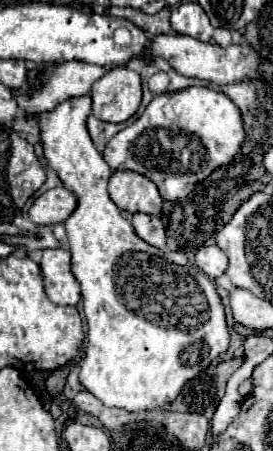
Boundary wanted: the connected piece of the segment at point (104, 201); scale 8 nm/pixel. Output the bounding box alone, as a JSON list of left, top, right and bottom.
[33,96,229,412]

